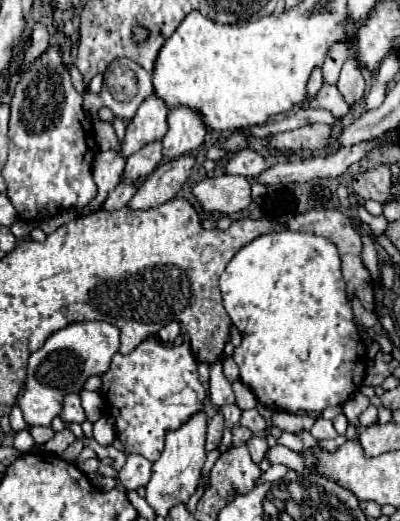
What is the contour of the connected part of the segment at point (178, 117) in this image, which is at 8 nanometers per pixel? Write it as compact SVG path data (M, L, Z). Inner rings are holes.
M176 107L168 113L168 131L162 139L162 153L166 159L176 159L184 153L198 149L204 141L206 127L194 111L186 111L186 107Z

